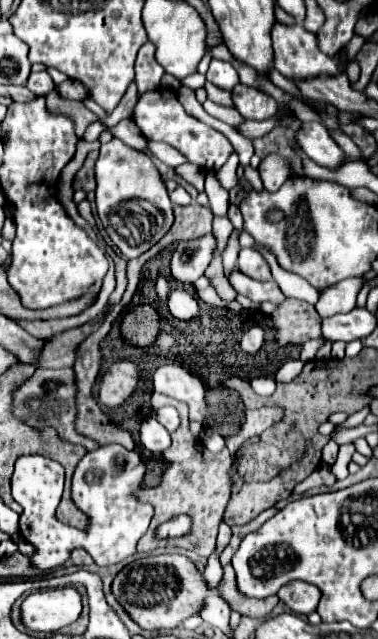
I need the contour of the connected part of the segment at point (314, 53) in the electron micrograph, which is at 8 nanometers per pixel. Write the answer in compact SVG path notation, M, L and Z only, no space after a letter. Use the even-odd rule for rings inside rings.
M275 23L273 27L273 51L275 51L275 69L285 75L291 81L305 81L305 79L313 79L313 77L321 77L321 75L337 75L339 73L339 63L341 59L347 57L347 47L341 49L341 53L329 57L325 55L319 47L317 47L317 37L313 33L309 33L307 29L303 29L301 23L287 27L281 23Z

